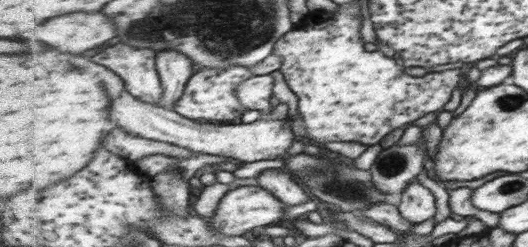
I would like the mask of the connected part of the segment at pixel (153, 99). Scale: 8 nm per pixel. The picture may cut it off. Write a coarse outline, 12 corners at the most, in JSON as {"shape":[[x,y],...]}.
{"shape":[[119,43],[93,62],[117,72],[137,99],[157,105],[164,86],[155,49]]}

